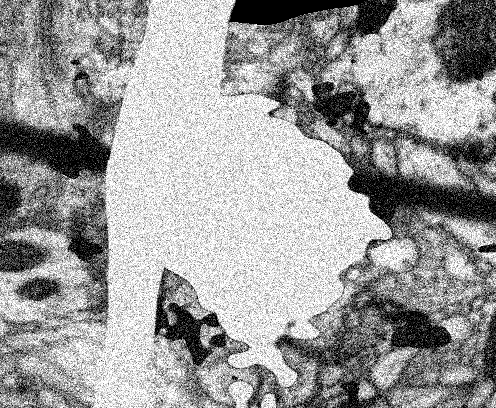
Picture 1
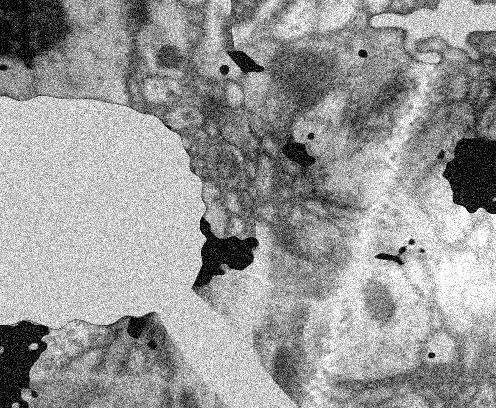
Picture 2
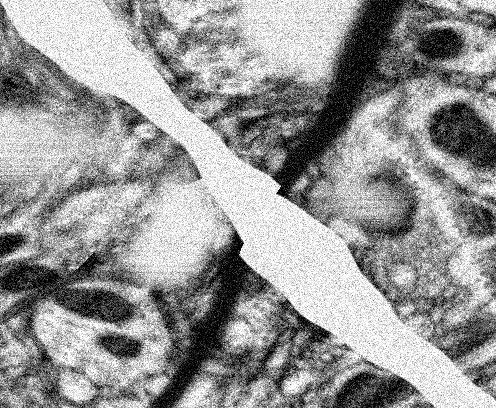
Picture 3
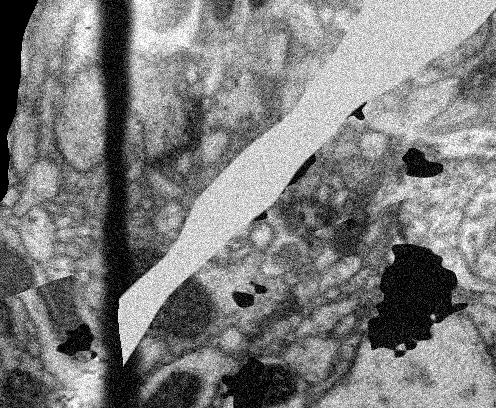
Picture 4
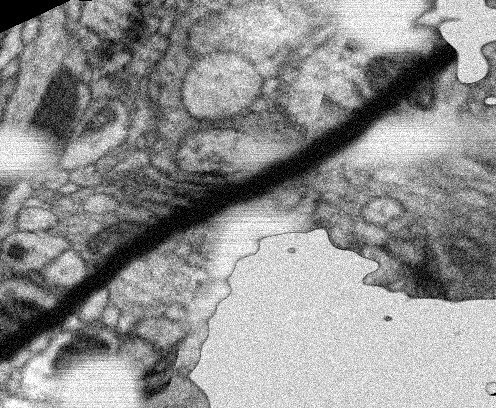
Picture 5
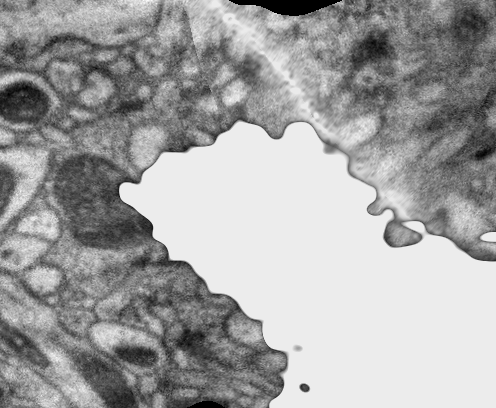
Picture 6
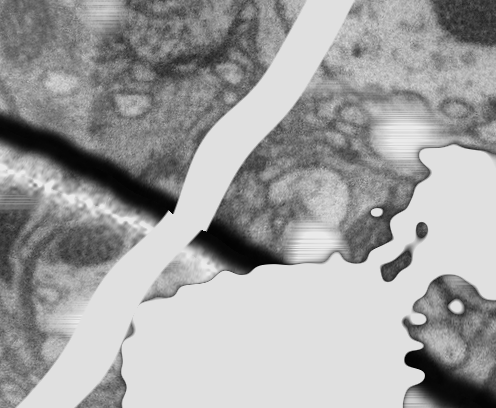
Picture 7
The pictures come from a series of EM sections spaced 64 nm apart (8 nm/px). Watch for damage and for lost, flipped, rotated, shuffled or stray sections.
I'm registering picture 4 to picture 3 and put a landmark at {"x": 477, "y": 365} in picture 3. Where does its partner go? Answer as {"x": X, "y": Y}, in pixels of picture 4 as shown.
{"x": 46, "y": 344}

